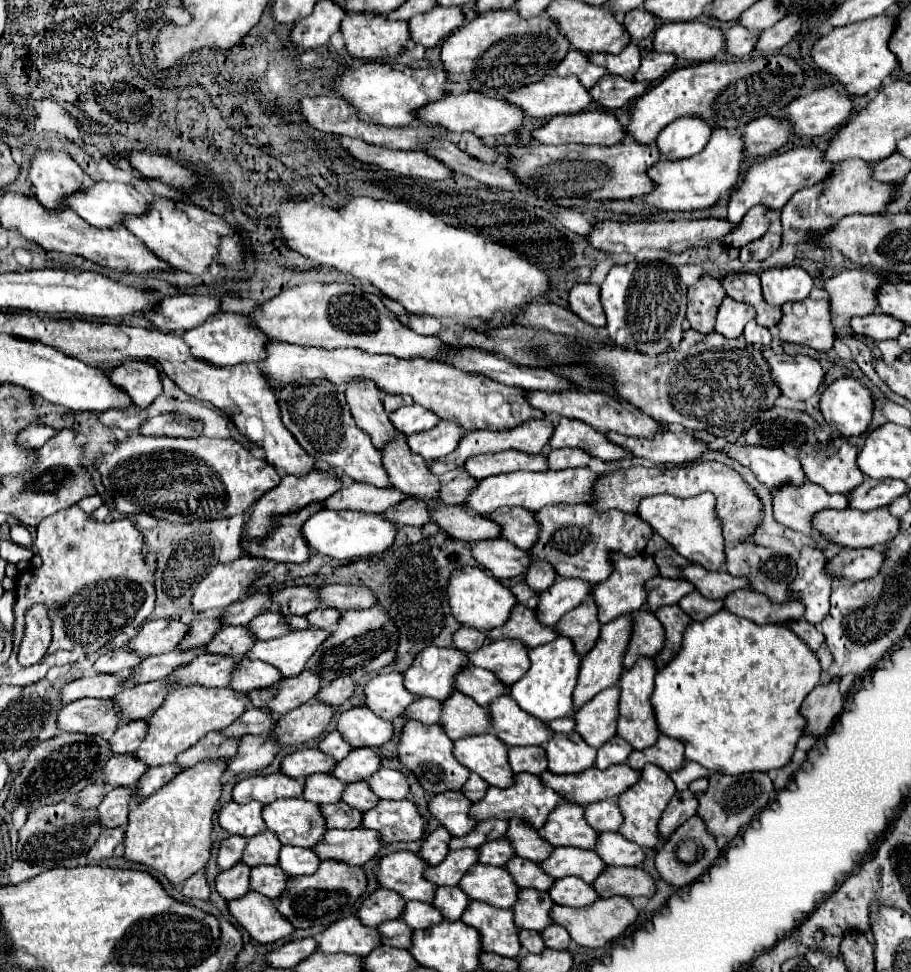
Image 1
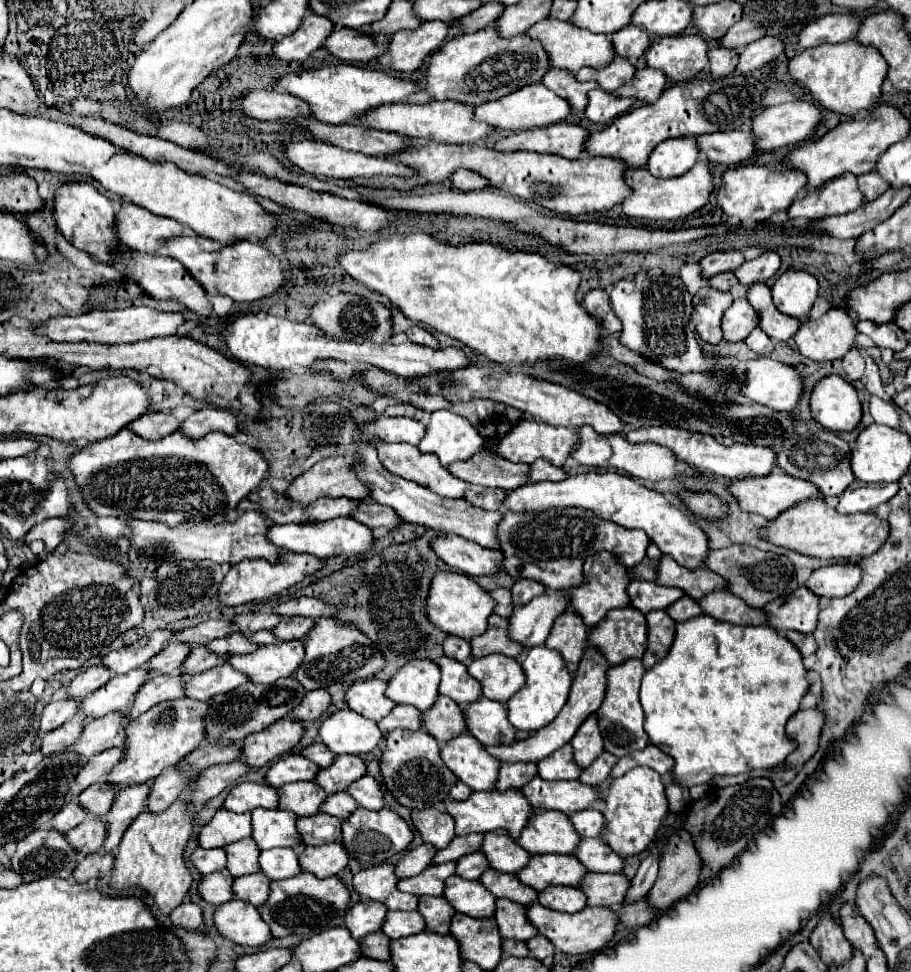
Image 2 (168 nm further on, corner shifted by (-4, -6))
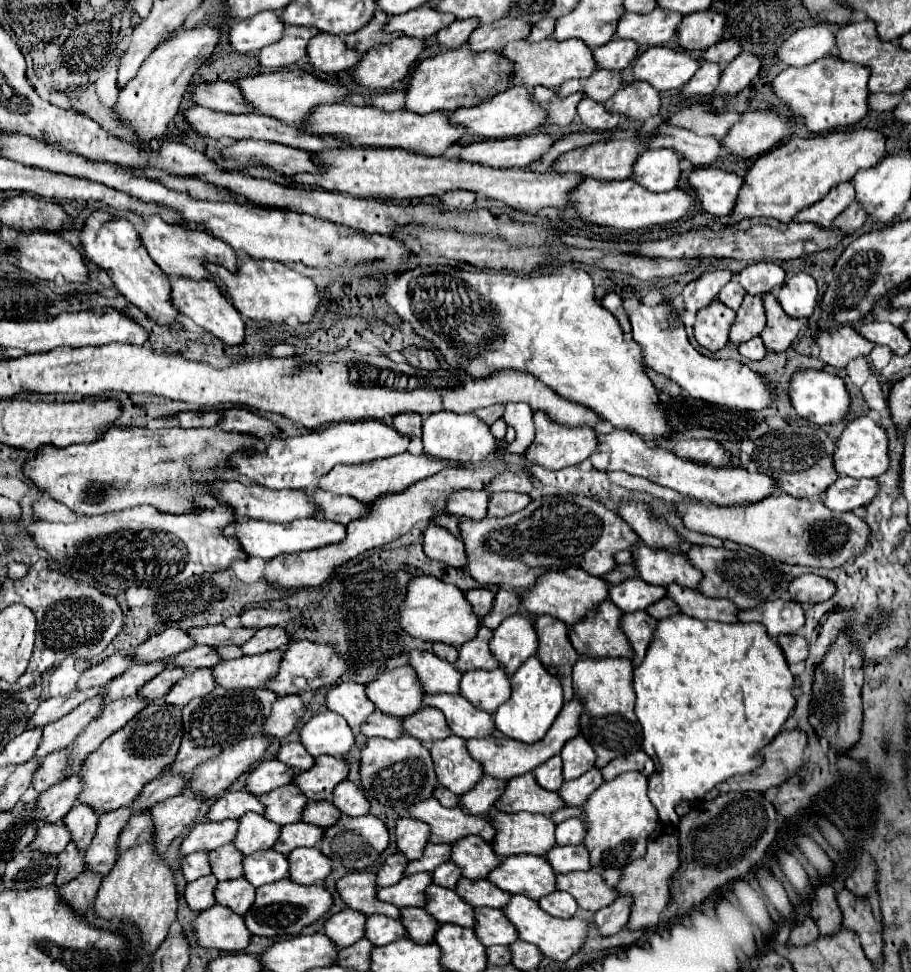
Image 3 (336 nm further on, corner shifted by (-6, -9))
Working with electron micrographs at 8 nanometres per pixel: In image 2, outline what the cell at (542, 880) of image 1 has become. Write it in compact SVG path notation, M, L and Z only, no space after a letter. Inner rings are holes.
M486 870L478 882L494 894L494 898L508 898L512 902L524 904L526 902L534 902L538 900L536 890L528 890L528 886L520 886L520 882L516 882L514 874L496 874L494 870Z

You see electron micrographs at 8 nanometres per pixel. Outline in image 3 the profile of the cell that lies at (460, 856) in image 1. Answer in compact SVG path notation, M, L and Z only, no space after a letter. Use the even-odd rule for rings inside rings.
M414 873L410 877L404 877L400 883L392 887L378 889L378 899L388 901L392 905L400 907L424 907L426 905L426 887L432 885L430 873Z

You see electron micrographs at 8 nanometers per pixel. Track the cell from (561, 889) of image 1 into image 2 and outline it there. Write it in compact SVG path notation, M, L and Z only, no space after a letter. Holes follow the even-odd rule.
M552 886L538 894L538 902L546 908L558 910L558 912L580 912L586 902L584 894L572 886Z

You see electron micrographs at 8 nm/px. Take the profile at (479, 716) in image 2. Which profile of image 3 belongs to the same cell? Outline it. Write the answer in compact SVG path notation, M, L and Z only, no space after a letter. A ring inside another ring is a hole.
M426 695L424 705L438 707L452 729L462 739L480 739L480 737L492 737L494 721L492 715L486 711L478 711L474 705L468 705L468 701L462 695Z

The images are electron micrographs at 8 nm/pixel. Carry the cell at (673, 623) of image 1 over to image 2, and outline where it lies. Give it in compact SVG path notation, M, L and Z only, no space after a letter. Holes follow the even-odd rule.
M652 610L646 616L646 626L648 626L648 644L646 652L642 656L644 668L652 668L664 654L668 654L674 638L674 620L668 618L664 610Z

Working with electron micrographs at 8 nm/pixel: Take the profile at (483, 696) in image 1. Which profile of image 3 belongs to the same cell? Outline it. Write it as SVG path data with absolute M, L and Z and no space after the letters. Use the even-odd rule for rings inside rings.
M410 651L410 665L416 669L426 693L450 693L458 695L462 673L452 663L442 661L432 651Z

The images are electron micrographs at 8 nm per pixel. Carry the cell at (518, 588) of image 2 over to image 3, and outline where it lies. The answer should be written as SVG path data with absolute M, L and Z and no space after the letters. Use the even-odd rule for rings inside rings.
M500 589L496 593L496 601L494 601L494 609L488 617L482 619L482 623L488 627L488 629L496 629L508 615L516 613L520 609L520 593L518 591L506 591L506 589Z

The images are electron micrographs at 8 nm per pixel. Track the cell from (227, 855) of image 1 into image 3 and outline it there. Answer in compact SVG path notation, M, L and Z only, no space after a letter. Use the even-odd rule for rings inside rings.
M192 853L182 859L182 873L186 881L194 881L202 875L210 875L210 861L208 853Z

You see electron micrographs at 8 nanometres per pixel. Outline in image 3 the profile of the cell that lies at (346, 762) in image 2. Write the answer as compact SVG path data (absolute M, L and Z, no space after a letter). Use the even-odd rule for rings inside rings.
M318 757L316 765L308 771L300 771L292 783L298 785L310 801L330 801L330 793L334 793L334 787L346 777L348 763L344 759Z

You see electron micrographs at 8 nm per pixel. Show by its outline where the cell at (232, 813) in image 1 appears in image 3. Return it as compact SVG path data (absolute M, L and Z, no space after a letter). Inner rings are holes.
M204 821L198 823L190 835L184 839L184 843L180 845L180 853L182 855L190 855L196 851L214 851L220 845L232 843L234 841L234 833L238 833L238 821Z

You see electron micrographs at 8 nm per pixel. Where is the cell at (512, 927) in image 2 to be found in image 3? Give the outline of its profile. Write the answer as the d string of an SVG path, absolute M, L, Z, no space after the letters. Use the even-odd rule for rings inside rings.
M480 907L476 909L476 935L480 941L490 947L490 945L510 945L518 939L518 931L510 921L506 921L506 915L502 909L490 909L490 907Z

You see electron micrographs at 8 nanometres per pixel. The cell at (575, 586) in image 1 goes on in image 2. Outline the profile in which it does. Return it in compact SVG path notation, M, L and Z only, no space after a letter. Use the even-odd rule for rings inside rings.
M552 592L544 596L536 596L528 604L514 606L508 616L508 638L522 644L524 650L544 644L548 638L548 630L552 622L566 612L568 600L562 592Z

